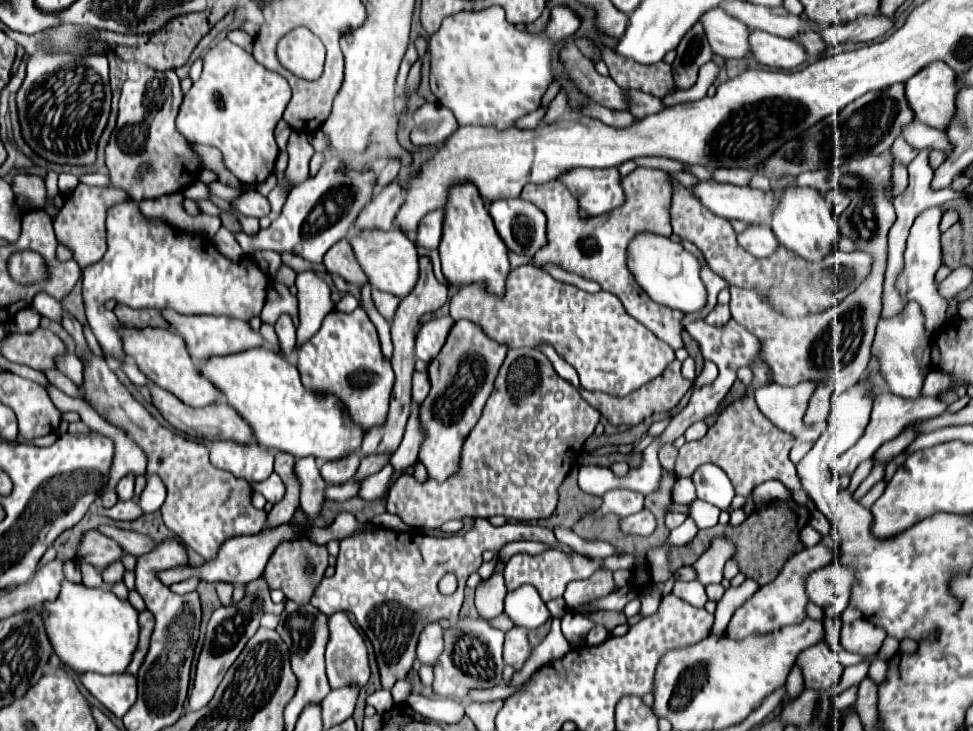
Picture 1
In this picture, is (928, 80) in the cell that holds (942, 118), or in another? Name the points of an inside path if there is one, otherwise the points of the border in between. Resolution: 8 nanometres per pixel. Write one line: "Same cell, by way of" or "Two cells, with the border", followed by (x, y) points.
Same cell, by way of (934, 99)

